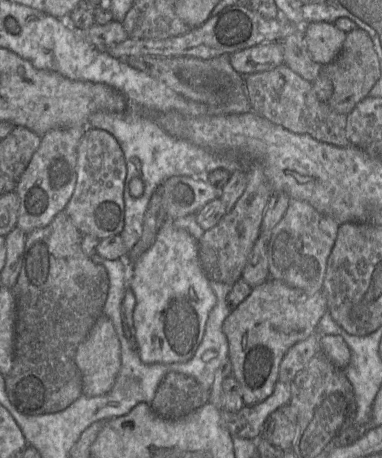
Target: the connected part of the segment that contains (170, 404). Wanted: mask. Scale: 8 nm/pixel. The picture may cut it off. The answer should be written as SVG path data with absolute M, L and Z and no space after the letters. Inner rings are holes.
M178 372L167 373L149 404L155 414L175 420L209 401L209 391L195 378Z

